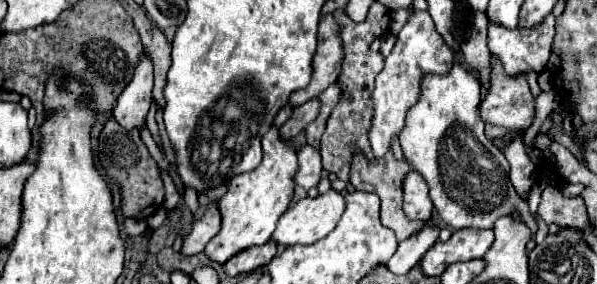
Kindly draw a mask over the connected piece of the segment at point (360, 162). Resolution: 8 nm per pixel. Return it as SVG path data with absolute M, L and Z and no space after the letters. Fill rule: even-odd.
M356 152L354 154L354 164L352 164L352 174L350 174L350 184L356 188L356 190L362 190L362 192L372 192L372 194L378 194L380 200L382 200L382 212L380 212L380 220L386 228L392 228L396 232L396 238L398 242L414 236L414 232L422 230L426 226L426 222L420 222L420 220L410 220L404 210L402 210L402 180L406 176L406 172L410 170L408 162L404 160L396 160L394 154L390 152L388 156L376 160L376 164L368 162L364 158L362 152Z

